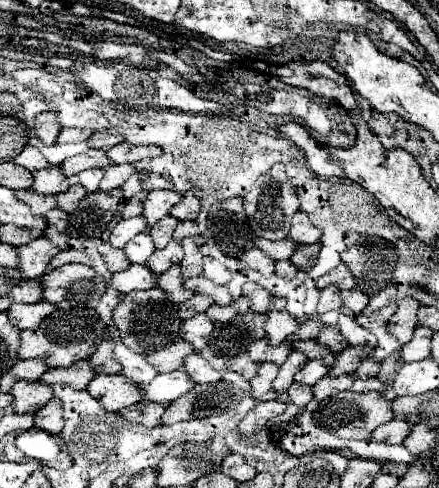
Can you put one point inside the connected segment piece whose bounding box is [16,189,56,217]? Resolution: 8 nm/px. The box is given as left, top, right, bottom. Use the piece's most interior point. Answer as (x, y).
(40, 204)

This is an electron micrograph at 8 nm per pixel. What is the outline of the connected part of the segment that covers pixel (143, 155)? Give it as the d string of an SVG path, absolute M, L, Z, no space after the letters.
M120 143L120 145L114 145L106 151L110 163L114 165L122 165L122 163L138 163L142 159L148 159L148 157L158 157L162 155L162 149L160 147L154 147L154 145L142 145L142 147L134 147L134 145L128 145L128 143Z

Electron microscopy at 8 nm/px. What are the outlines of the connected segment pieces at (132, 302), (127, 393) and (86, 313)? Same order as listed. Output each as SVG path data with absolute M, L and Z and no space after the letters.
M160 289L134 291L124 295L124 299L112 311L112 321L120 333L120 341L134 353L150 353L156 349L164 349L166 345L172 345L180 329L176 305L170 305L170 301L166 303L166 295Z
M96 375L86 391L98 399L106 411L120 411L140 401L138 387L128 383L122 375Z
M56 309L52 315L44 317L40 325L32 331L20 333L20 359L42 359L48 367L70 367L76 361L88 359L98 343L106 337L106 325L98 319L94 309Z

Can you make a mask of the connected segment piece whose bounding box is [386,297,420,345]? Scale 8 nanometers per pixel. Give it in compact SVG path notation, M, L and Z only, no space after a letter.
M402 299L400 305L398 305L398 311L388 319L388 333L392 333L402 345L406 345L412 335L414 335L414 329L418 325L416 321L416 311L418 311L418 303L414 299Z

